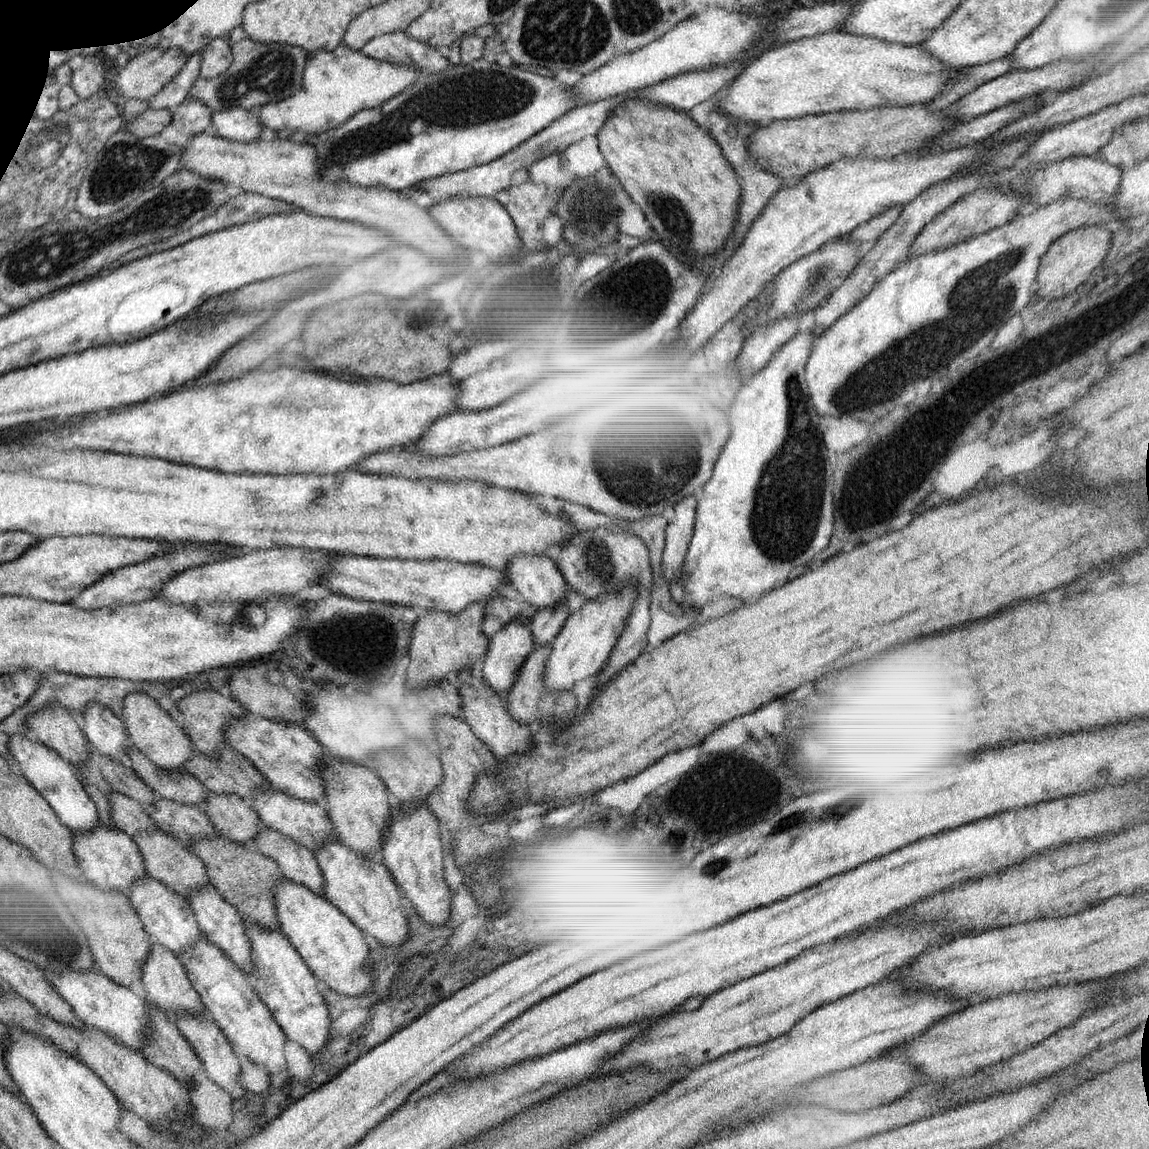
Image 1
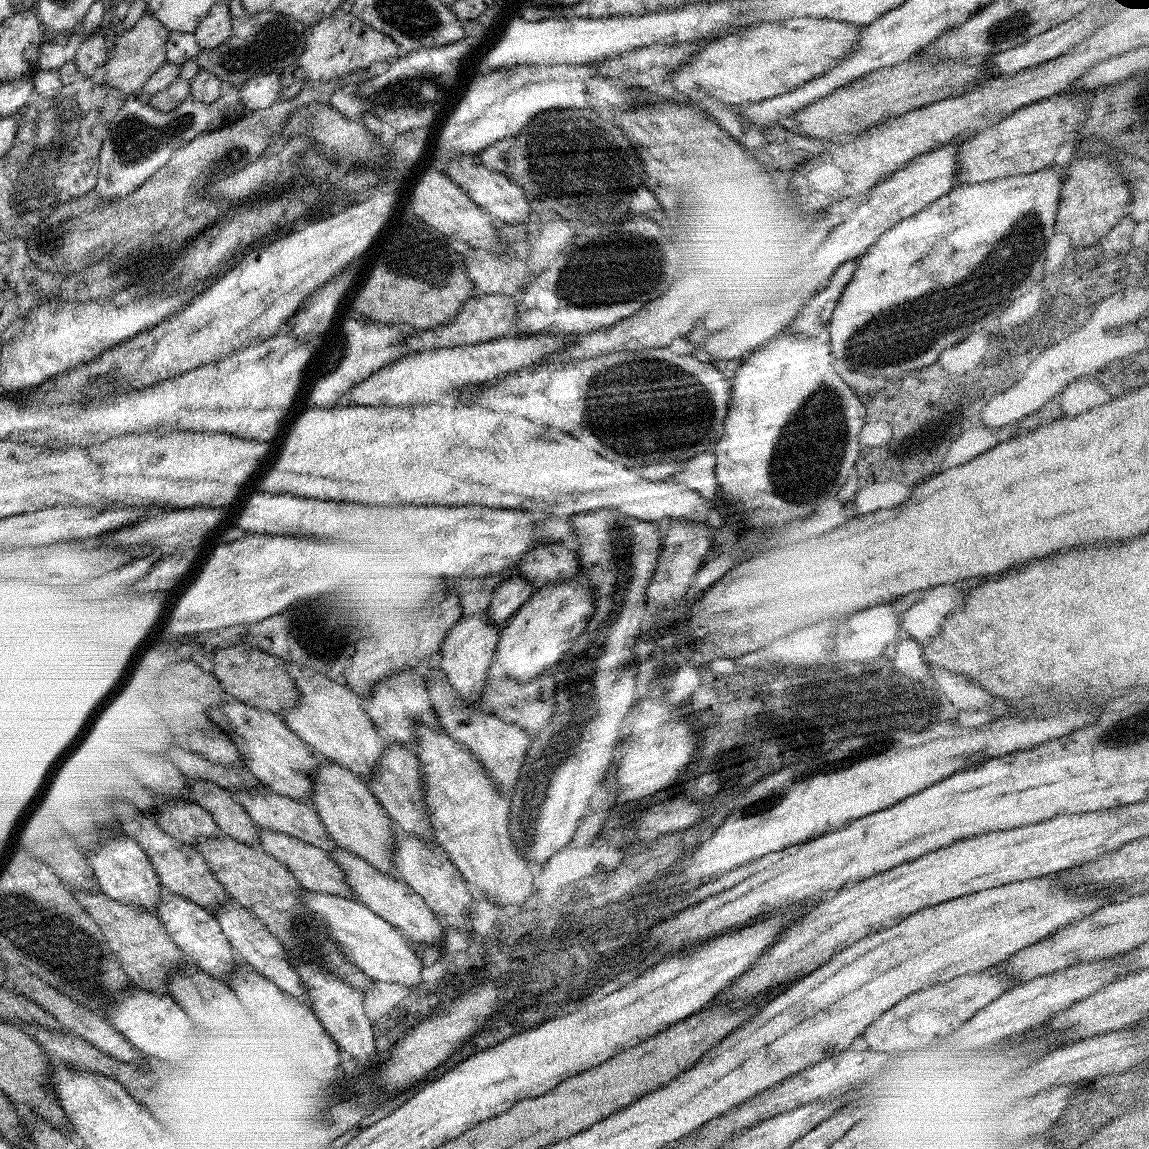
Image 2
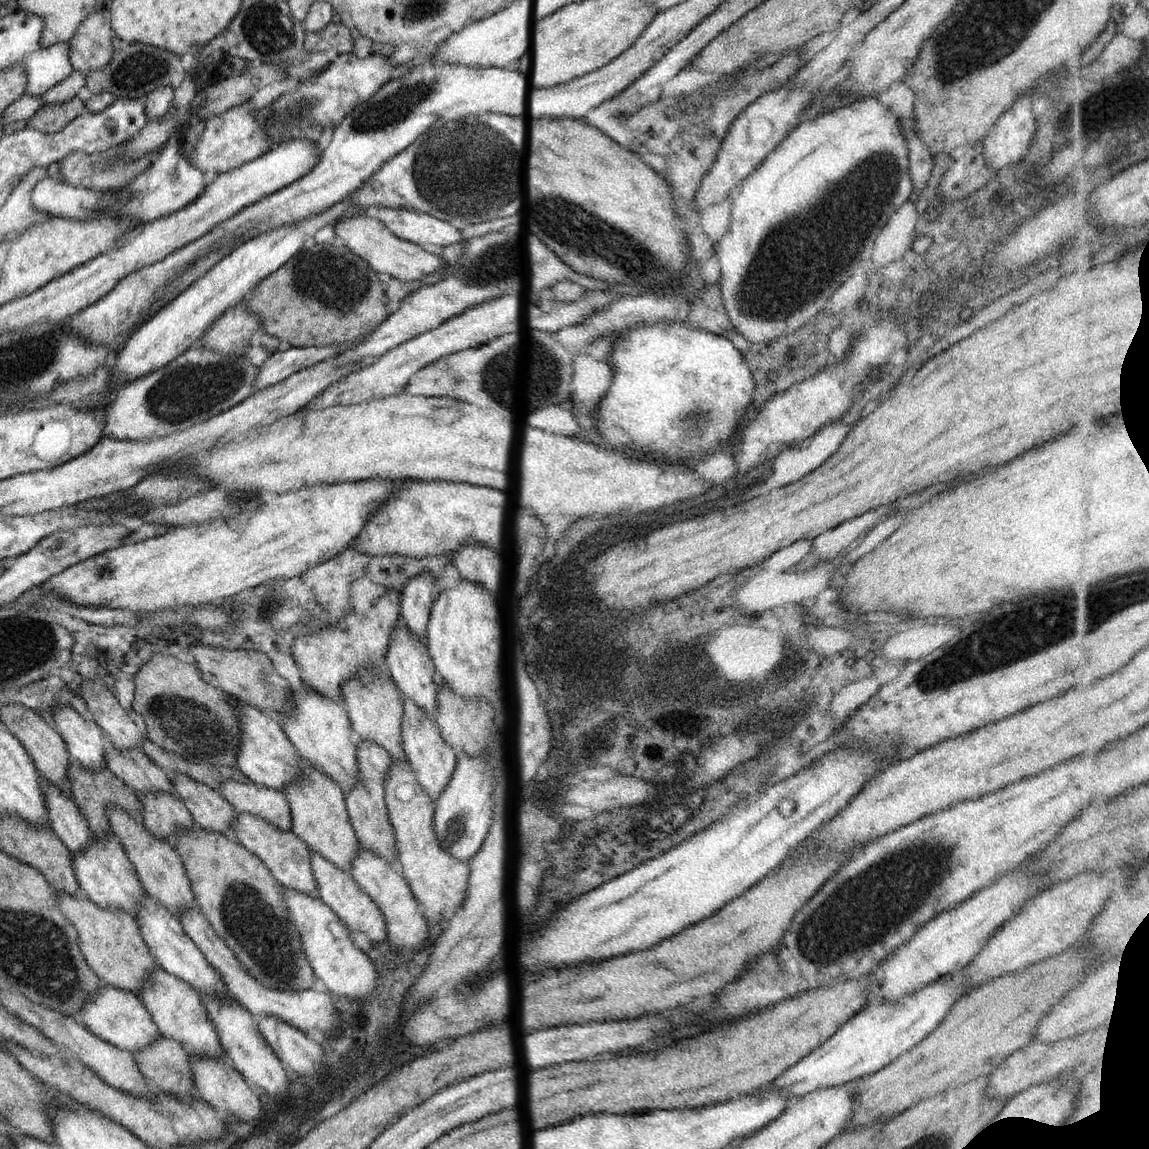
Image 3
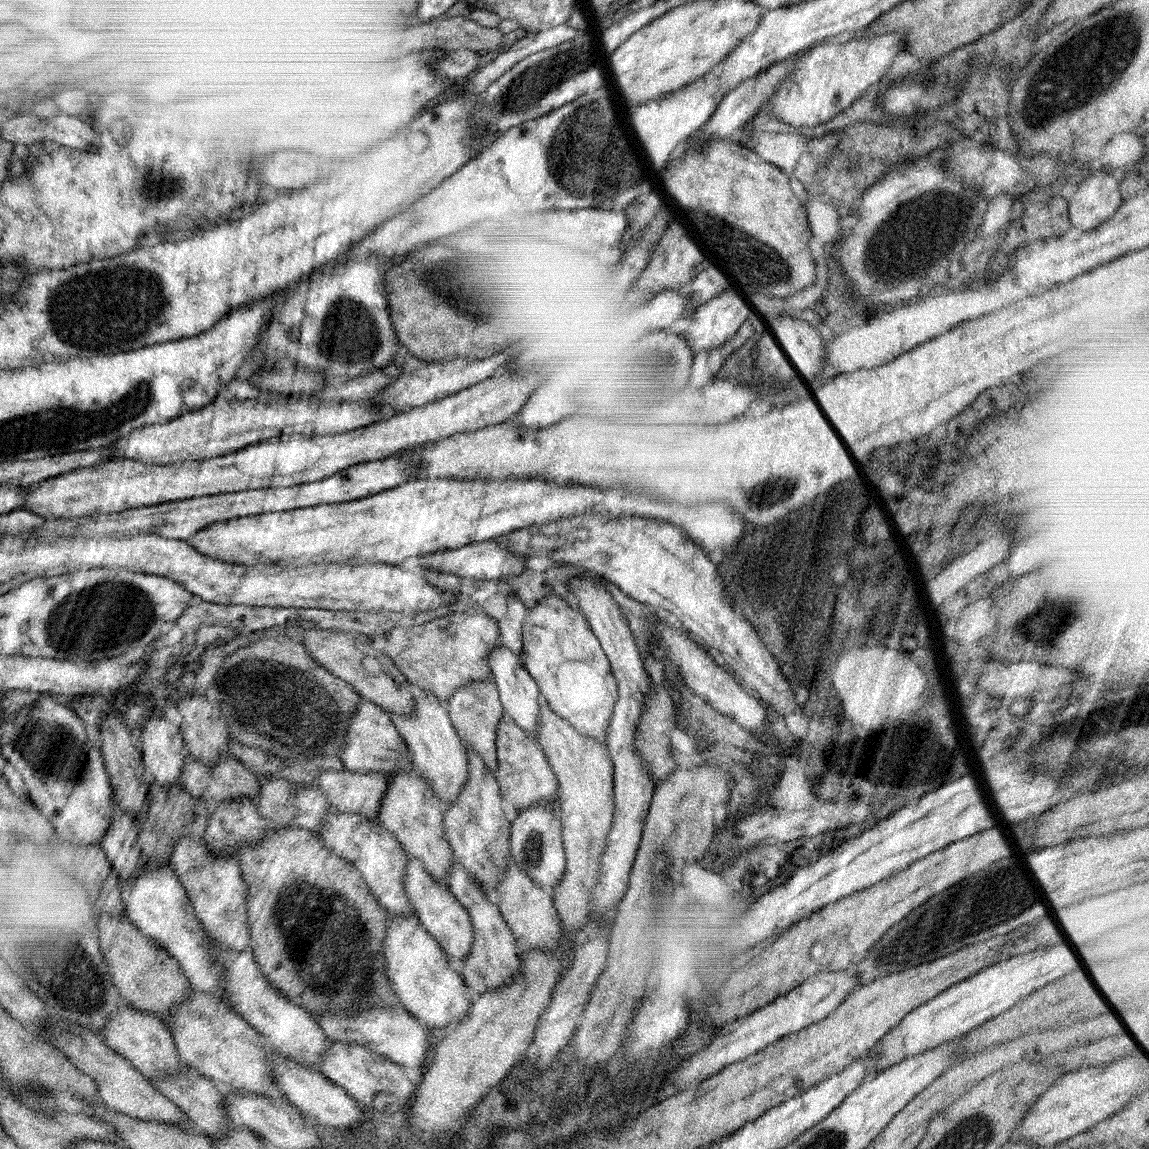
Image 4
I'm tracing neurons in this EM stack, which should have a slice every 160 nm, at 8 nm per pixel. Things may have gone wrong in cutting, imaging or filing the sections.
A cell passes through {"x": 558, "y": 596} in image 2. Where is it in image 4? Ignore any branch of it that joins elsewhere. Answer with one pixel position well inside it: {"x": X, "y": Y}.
{"x": 564, "y": 659}

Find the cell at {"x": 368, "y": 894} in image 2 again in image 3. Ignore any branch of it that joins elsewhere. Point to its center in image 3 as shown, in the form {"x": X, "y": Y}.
{"x": 338, "y": 891}

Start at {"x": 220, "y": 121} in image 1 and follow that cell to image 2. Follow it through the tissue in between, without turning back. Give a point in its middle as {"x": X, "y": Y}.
{"x": 261, "y": 92}

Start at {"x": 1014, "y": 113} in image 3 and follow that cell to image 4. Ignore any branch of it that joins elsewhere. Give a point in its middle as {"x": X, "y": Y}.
{"x": 1099, "y": 195}

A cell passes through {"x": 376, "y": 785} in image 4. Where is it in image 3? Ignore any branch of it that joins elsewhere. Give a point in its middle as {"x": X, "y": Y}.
{"x": 245, "y": 797}

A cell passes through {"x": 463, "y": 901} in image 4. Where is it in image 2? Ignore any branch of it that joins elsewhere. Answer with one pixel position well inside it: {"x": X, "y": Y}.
{"x": 427, "y": 870}

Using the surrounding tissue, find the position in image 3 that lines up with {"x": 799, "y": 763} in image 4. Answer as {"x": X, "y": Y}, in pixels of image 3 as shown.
{"x": 670, "y": 730}

